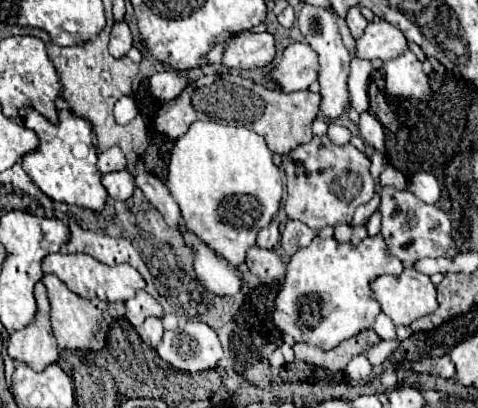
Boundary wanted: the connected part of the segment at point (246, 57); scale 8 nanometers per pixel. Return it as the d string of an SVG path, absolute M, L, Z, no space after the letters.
M241 31L229 39L229 49L223 55L223 65L235 69L263 69L273 63L275 55L277 45L271 33Z

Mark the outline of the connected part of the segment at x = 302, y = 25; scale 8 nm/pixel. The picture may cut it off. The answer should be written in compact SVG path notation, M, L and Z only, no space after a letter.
M303 5L297 17L299 31L307 39L307 43L313 47L313 51L319 55L321 71L319 71L319 85L321 85L321 111L327 119L341 117L343 111L347 111L349 105L349 89L347 89L347 75L349 75L349 51L345 49L337 25L337 15L327 7L315 7L315 5Z

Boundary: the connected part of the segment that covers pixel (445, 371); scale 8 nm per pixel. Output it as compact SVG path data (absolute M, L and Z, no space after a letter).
M443 355L441 359L437 359L437 371L439 371L439 375L445 377L445 379L455 377L455 367L453 367L449 355Z

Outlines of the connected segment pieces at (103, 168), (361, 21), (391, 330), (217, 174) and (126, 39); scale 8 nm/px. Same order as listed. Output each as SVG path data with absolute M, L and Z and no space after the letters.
M111 147L109 151L99 153L97 167L101 173L113 173L113 171L123 171L127 167L127 159L119 147Z
M351 7L349 13L347 13L347 25L349 25L349 31L351 31L353 39L357 41L357 39L363 35L363 31L365 31L365 27L367 27L369 23L367 23L367 19L359 13L359 7Z
M379 313L377 315L377 321L373 325L373 331L381 337L381 339L395 339L395 325L393 321L385 315L385 313Z
M195 121L189 131L175 141L171 151L167 189L181 207L181 215L187 227L213 251L225 255L231 263L241 265L245 253L255 245L259 229L267 227L279 211L283 181L279 167L273 163L273 153L267 149L265 139L245 127L231 127L217 121Z
M115 23L111 29L111 43L109 43L109 53L115 59L121 59L129 53L129 49L133 47L133 37L131 31L127 27L127 23Z

